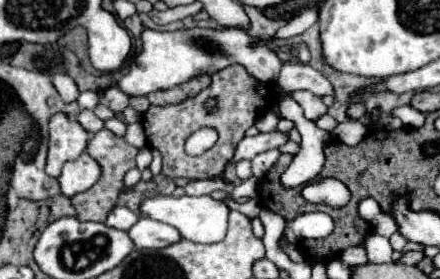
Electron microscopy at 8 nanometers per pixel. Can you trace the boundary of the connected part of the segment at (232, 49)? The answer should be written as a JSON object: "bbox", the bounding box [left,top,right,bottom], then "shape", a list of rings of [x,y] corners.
{"bbox":[117,29,279,95],"shape":[[[153,29],[143,31],[141,35],[143,51],[133,57],[129,63],[129,71],[121,77],[117,87],[129,95],[147,95],[159,89],[171,89],[179,83],[189,81],[195,75],[207,73],[213,75],[229,65],[243,65],[251,77],[261,81],[263,85],[275,85],[279,77],[279,57],[269,51],[269,47],[251,47],[257,37],[251,37],[247,31],[241,29],[179,29],[169,33],[159,33]]]}

